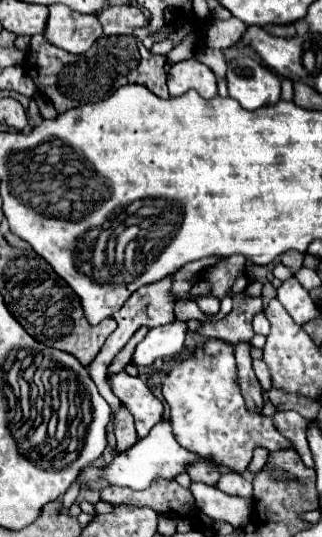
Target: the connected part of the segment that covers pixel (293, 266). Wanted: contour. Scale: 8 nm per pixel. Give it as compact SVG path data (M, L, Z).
M295 250L287 251L281 255L281 263L283 263L285 267L289 267L293 275L303 267L303 260L304 254Z

